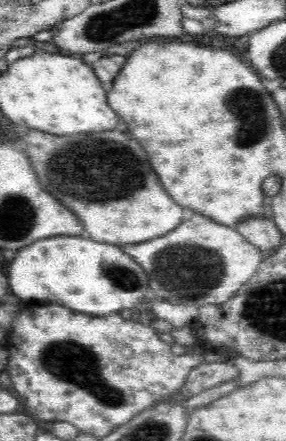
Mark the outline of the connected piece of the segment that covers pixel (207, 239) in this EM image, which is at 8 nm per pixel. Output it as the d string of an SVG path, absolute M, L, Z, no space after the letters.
M193 215L189 221L187 217L176 229L165 233L150 241L143 241L135 245L125 244L125 253L128 253L145 274L149 275L149 287L154 297L164 299L173 305L211 305L211 303L225 303L231 299L239 288L258 271L260 263L265 258L259 248L247 242L235 228L222 225L203 217Z

